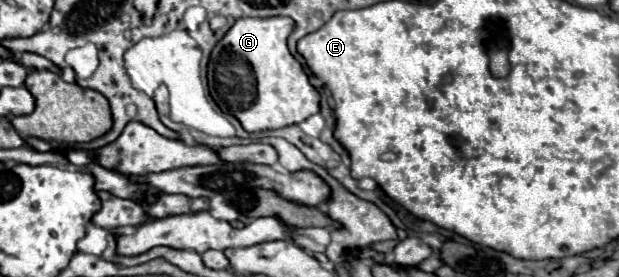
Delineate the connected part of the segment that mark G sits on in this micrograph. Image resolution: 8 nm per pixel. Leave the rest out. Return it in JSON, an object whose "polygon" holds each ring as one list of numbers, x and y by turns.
{"polygon":[[286,16,272,18,240,18,228,30,228,34,214,46,208,64,208,86,212,98,218,102,222,112,228,112,240,120,246,132,276,130,292,124,300,124,312,114,320,112,320,94,310,84,302,64,290,54,286,38,294,28,294,20]]}

